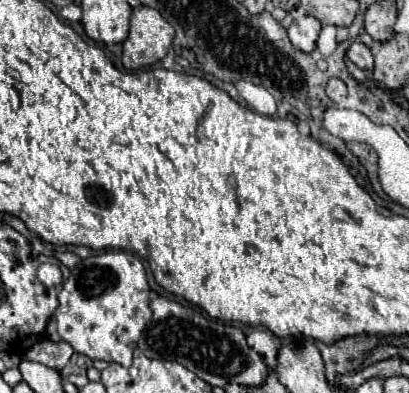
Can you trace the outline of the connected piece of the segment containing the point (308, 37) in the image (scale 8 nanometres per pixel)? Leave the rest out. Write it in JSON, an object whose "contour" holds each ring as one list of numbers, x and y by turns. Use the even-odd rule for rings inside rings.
{"contour":[[299,16,299,18,295,18,293,24,287,30,293,48,297,48,297,50,301,50,305,54,315,50,315,42,317,42,319,32,321,32,321,24,313,16]]}

